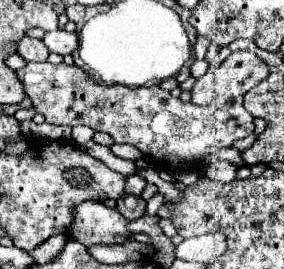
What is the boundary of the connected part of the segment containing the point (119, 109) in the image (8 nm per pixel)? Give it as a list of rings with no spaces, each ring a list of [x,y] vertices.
[[[232,52],[224,64],[218,66],[215,72],[215,93],[216,98],[210,106],[196,106],[196,104],[184,104],[180,98],[174,98],[170,92],[164,92],[160,86],[148,86],[148,88],[128,88],[128,86],[106,86],[96,84],[84,70],[76,66],[66,64],[50,64],[50,62],[28,62],[24,68],[16,70],[18,80],[22,82],[28,98],[34,102],[34,108],[38,114],[46,118],[48,124],[58,126],[90,126],[92,130],[102,130],[112,136],[118,144],[130,144],[138,148],[144,158],[150,160],[152,166],[178,172],[178,170],[194,170],[200,160],[212,156],[220,148],[232,146],[236,140],[246,138],[254,132],[254,116],[244,110],[242,98],[244,94],[262,82],[268,76],[268,66],[252,52]]]

